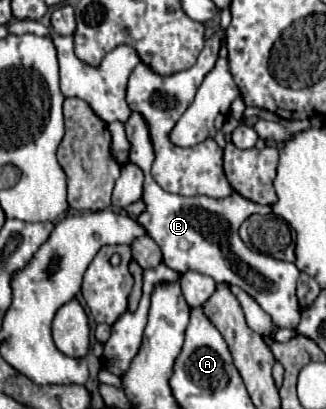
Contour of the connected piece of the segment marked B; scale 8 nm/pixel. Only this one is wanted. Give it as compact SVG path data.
M133 112L125 122L125 134L131 146L129 162L137 164L145 174L143 184L143 202L145 212L137 216L137 222L145 228L145 232L157 242L163 252L163 262L185 274L187 270L195 270L199 274L211 276L219 284L235 284L243 288L257 304L275 318L275 326L279 328L295 328L299 322L299 302L295 296L295 282L299 278L299 270L295 264L281 262L269 258L261 252L251 252L239 238L239 226L255 212L271 212L271 206L261 206L233 192L227 198L209 198L209 196L179 196L165 192L151 176L153 162L153 144L149 138L149 130L139 112Z

